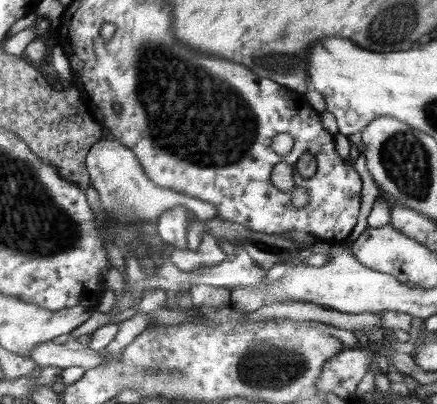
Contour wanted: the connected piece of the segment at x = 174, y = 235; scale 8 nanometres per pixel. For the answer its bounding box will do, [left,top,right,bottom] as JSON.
[157,206,189,249]

